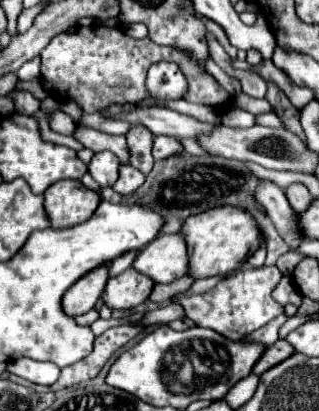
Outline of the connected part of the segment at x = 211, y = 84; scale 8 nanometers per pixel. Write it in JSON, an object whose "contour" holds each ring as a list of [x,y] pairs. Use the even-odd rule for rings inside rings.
{"contour":[[[103,24],[79,26],[75,32],[55,36],[41,52],[41,78],[53,86],[53,94],[57,98],[73,100],[83,112],[101,112],[113,104],[135,104],[145,98],[147,70],[159,60],[183,62],[183,70],[189,80],[189,92],[185,98],[189,102],[221,106],[225,100],[229,100],[229,94],[219,86],[219,82],[211,74],[197,68],[185,52],[171,46],[159,46],[151,42],[151,38],[129,38],[121,28],[107,28]],[[119,86],[127,90],[115,90]]]}

